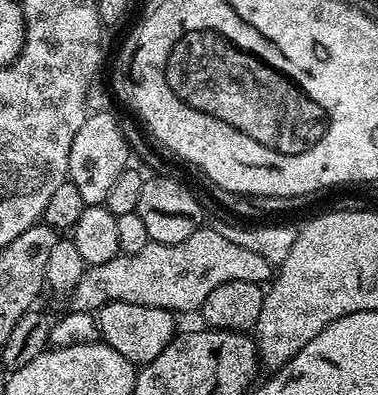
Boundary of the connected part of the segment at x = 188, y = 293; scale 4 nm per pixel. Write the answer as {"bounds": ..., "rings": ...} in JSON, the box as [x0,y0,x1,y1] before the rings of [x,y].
{"bounds":[75,226,274,313],"rings":[[[212,226],[198,227],[187,241],[178,243],[154,243],[150,241],[139,253],[134,255],[116,255],[111,261],[103,261],[103,265],[86,267],[75,292],[76,310],[96,312],[104,303],[111,301],[127,301],[131,305],[147,305],[158,307],[164,311],[180,313],[180,311],[196,312],[203,305],[207,293],[219,289],[219,285],[227,285],[227,281],[251,281],[252,283],[268,284],[274,278],[274,264],[259,253],[241,248],[233,241],[227,241],[220,233],[215,233]]]}

